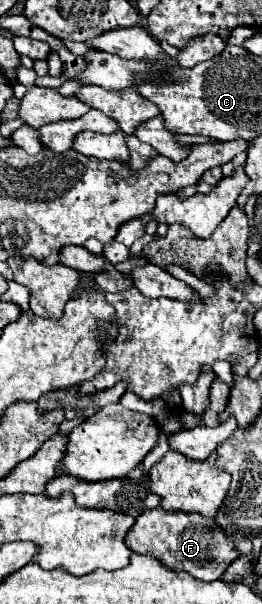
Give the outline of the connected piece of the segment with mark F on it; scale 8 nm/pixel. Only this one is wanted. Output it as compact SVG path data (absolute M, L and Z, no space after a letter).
M161 507L141 513L125 537L125 543L135 553L153 553L169 569L185 571L207 583L219 579L225 573L225 567L229 567L229 563L239 557L235 543L229 541L215 519L203 517L199 513L165 511Z

